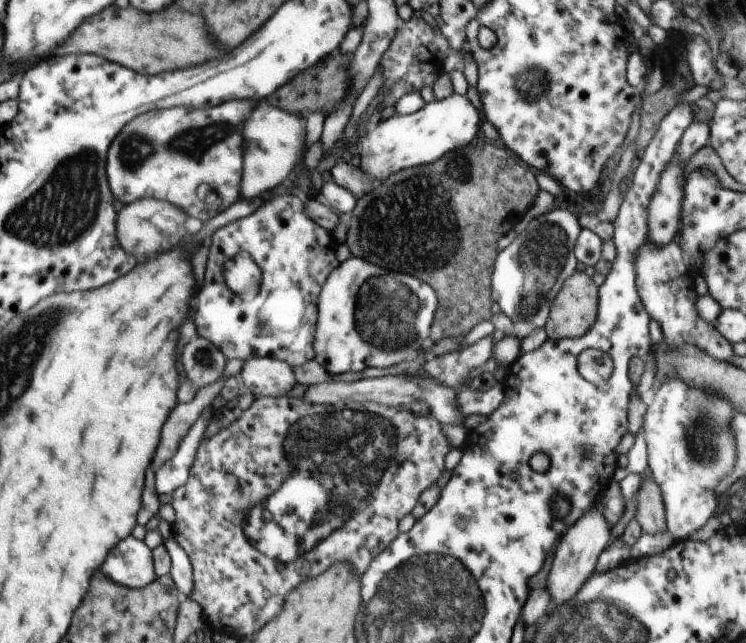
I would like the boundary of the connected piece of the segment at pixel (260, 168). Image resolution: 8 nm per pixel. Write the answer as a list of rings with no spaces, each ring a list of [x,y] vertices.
[[[260,104],[250,120],[244,124],[243,142],[243,175],[241,178],[240,200],[251,199],[262,192],[273,190],[288,178],[288,174],[301,164],[306,154],[304,143],[306,124],[302,117],[282,112],[278,108]]]

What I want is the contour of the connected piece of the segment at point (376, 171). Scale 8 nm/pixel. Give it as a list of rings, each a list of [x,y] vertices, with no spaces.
[[[453,93],[439,101],[425,104],[418,111],[400,115],[398,113],[382,119],[372,130],[358,139],[360,143],[360,165],[362,172],[372,178],[388,178],[402,168],[430,164],[446,152],[465,147],[476,136],[480,127],[480,114],[466,95]]]

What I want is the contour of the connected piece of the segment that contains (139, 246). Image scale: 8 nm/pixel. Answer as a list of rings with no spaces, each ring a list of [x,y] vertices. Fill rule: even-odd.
[[[151,199],[135,200],[132,204],[125,204],[118,213],[117,238],[122,250],[136,256],[148,256],[152,252],[158,252],[160,248],[168,250],[176,244],[180,244],[180,238],[186,234],[186,214],[171,202]],[[120,220],[120,222],[118,222]],[[170,220],[170,226],[168,226]],[[168,228],[176,228],[174,234],[168,234]]]

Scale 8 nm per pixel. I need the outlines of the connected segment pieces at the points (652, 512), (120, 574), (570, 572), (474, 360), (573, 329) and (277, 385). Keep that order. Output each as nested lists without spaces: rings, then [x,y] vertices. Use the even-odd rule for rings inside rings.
[[[642,480],[637,502],[635,518],[640,523],[641,530],[651,535],[666,532],[665,506],[660,487],[654,480],[652,482]]]
[[[133,535],[122,540],[114,548],[114,554],[110,550],[100,570],[111,581],[129,589],[145,587],[157,577],[154,572],[153,552],[144,541]]]
[[[600,503],[592,505],[572,526],[565,532],[554,557],[551,571],[544,581],[546,588],[552,594],[554,604],[566,602],[570,596],[574,596],[586,578],[592,576],[598,556],[609,545],[611,526],[603,515]]]
[[[486,334],[475,344],[460,351],[439,357],[428,357],[422,367],[422,372],[460,393],[465,379],[470,384],[471,379],[468,376],[470,370],[484,364],[491,357],[492,347],[492,336]]]
[[[578,267],[574,274],[565,280],[552,301],[549,317],[544,326],[547,338],[572,338],[586,334],[596,320],[598,303],[599,288],[596,287],[592,277],[586,275],[584,269]]]
[[[250,357],[245,360],[238,379],[243,391],[256,397],[280,397],[297,385],[293,368],[272,357]]]

